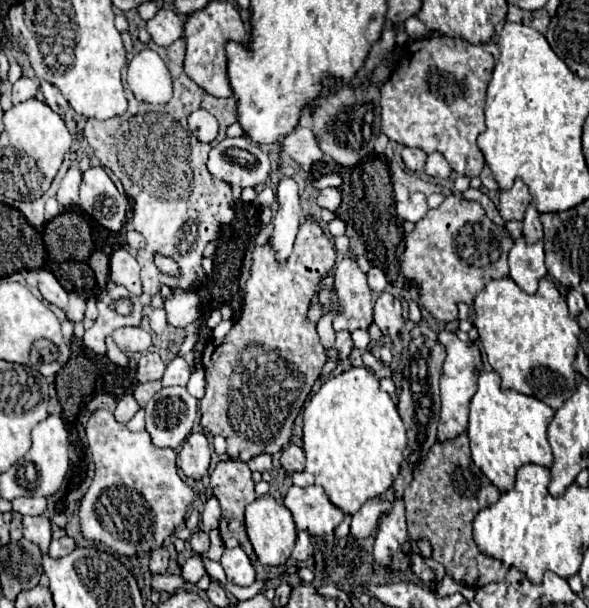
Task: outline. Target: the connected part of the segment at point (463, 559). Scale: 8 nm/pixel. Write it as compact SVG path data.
M460 434L450 442L434 444L428 452L424 470L404 492L408 536L412 540L428 540L432 546L432 558L440 562L446 568L446 574L462 586L480 588L490 582L502 582L506 576L502 564L484 556L472 538L474 516L498 502L498 498L498 488L472 462L466 434Z

